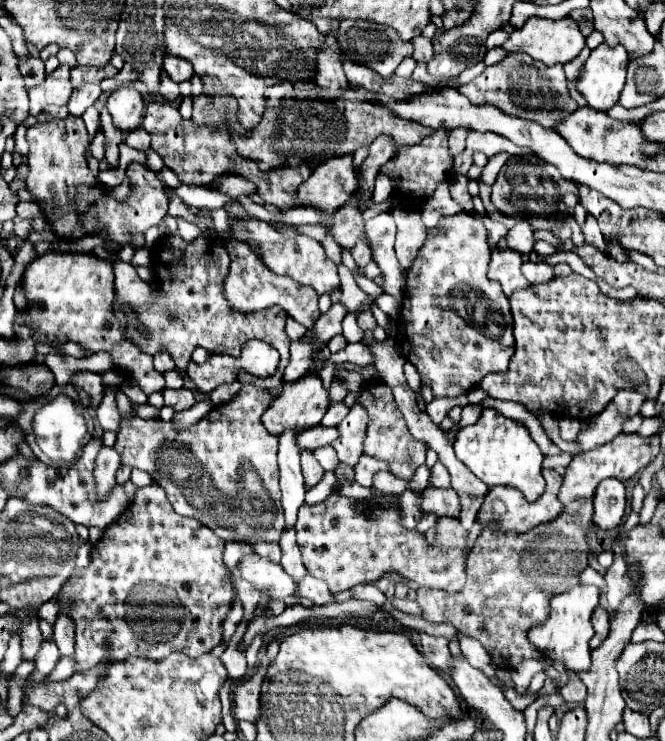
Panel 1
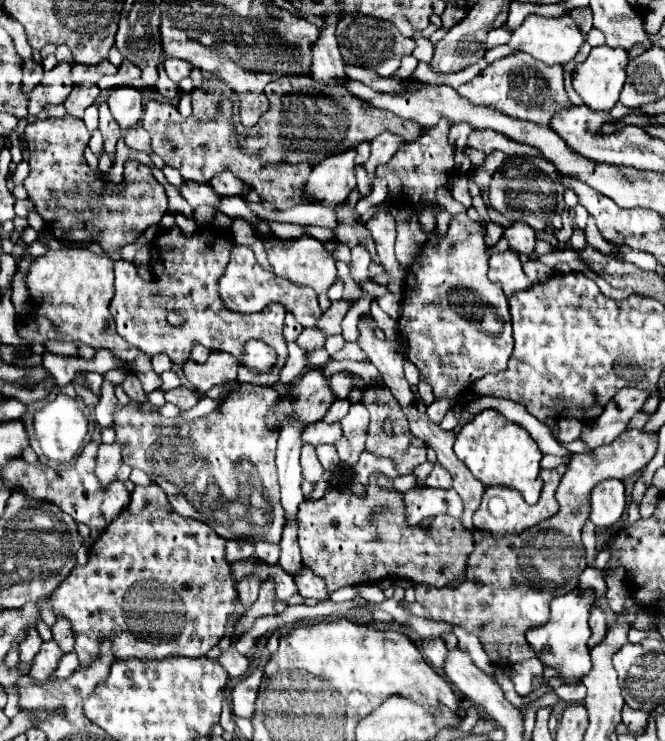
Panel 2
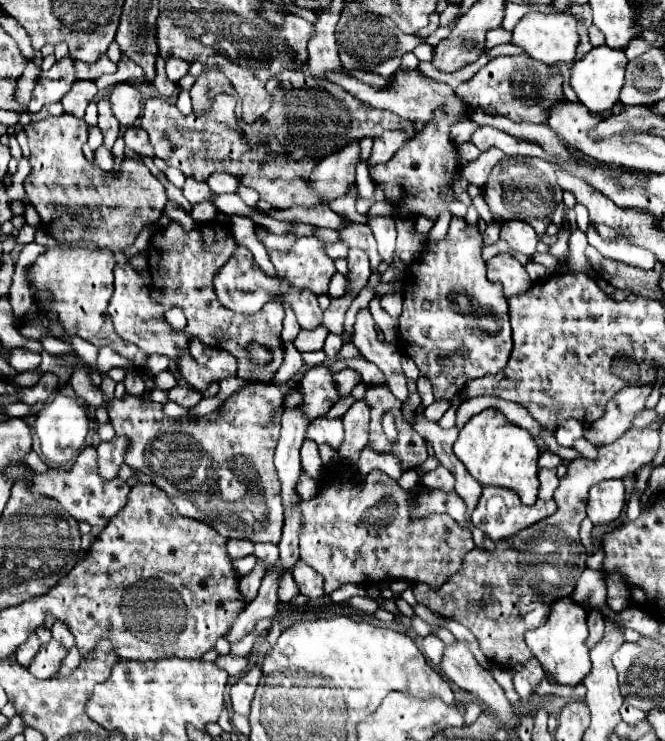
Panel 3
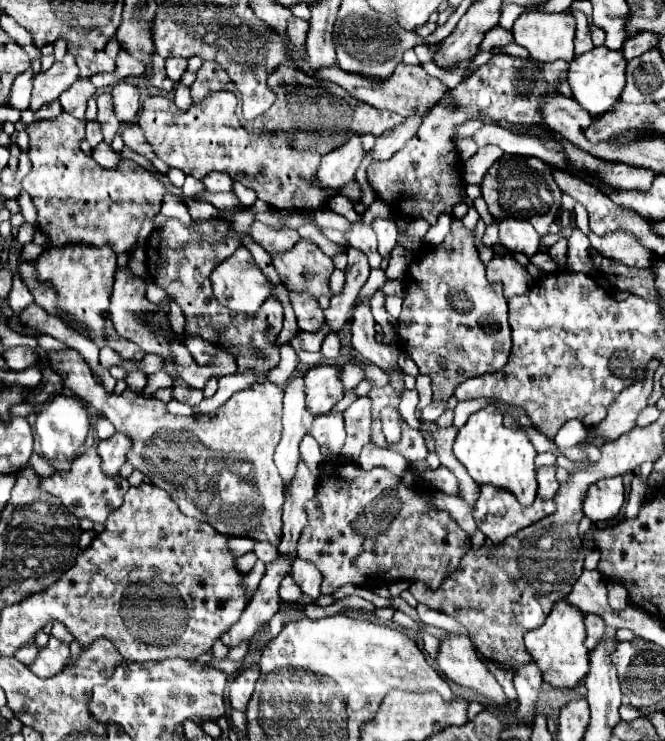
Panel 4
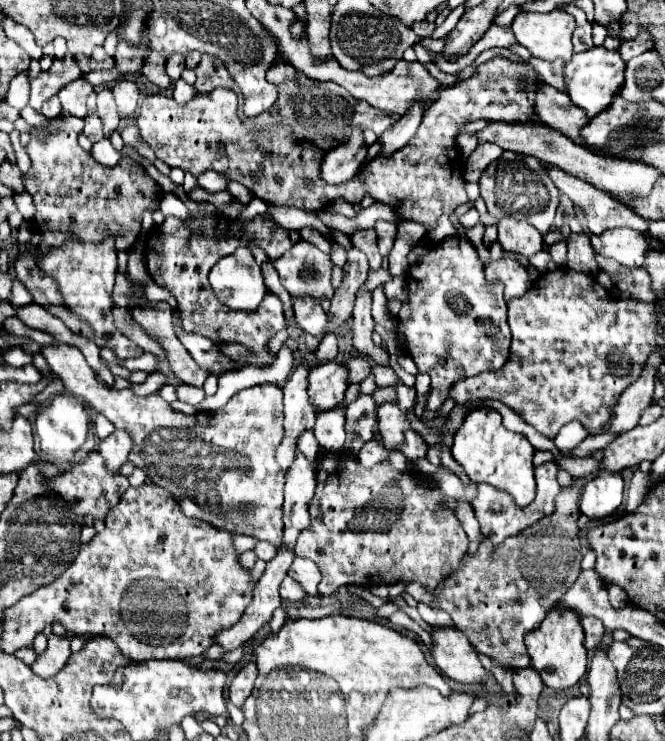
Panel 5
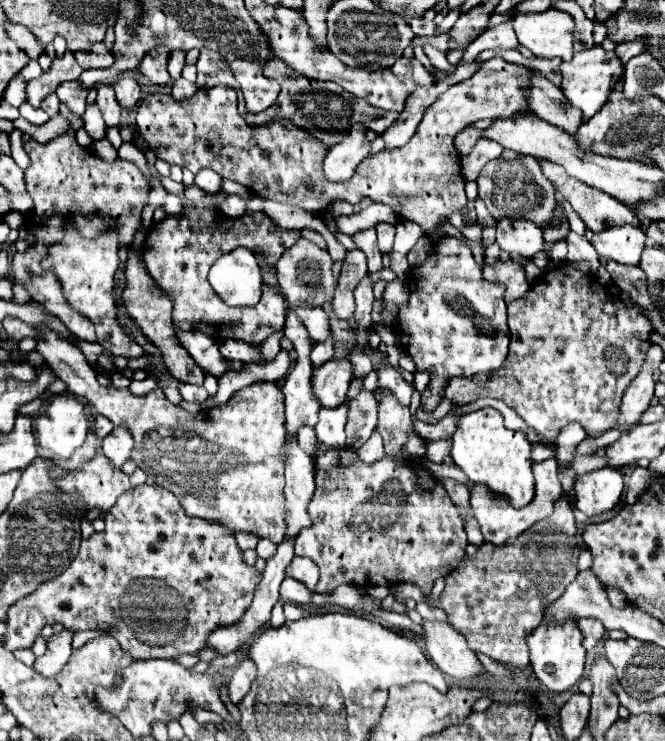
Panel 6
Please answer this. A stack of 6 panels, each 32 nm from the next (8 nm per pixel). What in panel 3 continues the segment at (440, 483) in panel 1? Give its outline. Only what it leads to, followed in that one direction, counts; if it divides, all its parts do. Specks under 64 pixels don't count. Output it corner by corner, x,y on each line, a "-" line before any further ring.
438,466
436,470
432,470
432,472
426,472
424,476
422,476
422,482
424,482
424,486
428,486
428,488
438,488
438,490
454,490
454,476
444,468
444,466

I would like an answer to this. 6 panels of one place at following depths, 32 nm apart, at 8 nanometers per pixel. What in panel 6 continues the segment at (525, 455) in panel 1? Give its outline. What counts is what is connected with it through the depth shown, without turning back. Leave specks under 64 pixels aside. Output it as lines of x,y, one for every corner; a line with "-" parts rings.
482,408
462,416
452,442
452,460
466,472
472,484
484,484
492,492
504,494
514,508
522,508
534,498
530,442
522,432
504,428
504,420
498,410

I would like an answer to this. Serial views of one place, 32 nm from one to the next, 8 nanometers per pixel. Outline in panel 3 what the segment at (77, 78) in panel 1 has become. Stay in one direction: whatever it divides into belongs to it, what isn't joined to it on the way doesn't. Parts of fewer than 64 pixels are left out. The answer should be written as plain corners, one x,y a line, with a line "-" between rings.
102,56
98,62
94,62
94,64
88,64
88,62
82,62
82,66
76,66
76,78
78,80
94,80
94,78
98,78
98,76
102,76
102,74
112,74
114,70
116,70
116,66
106,58
106,56

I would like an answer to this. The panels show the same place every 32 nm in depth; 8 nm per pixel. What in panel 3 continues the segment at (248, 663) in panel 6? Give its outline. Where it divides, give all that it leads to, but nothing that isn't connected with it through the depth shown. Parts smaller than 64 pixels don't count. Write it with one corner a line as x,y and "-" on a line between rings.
252,668
244,672
242,676
236,678
234,684
230,684
230,700
232,700
232,710
248,716
248,708
256,690
256,684
260,680
262,672
258,668

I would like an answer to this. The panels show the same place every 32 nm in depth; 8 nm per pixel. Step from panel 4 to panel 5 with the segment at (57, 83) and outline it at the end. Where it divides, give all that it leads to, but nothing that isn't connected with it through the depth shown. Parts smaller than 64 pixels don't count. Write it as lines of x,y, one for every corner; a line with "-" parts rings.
66,54
61,60
55,59
47,71
42,71
38,78
30,80
30,106
38,110
44,100
56,94
64,84
80,78
82,72
71,54

